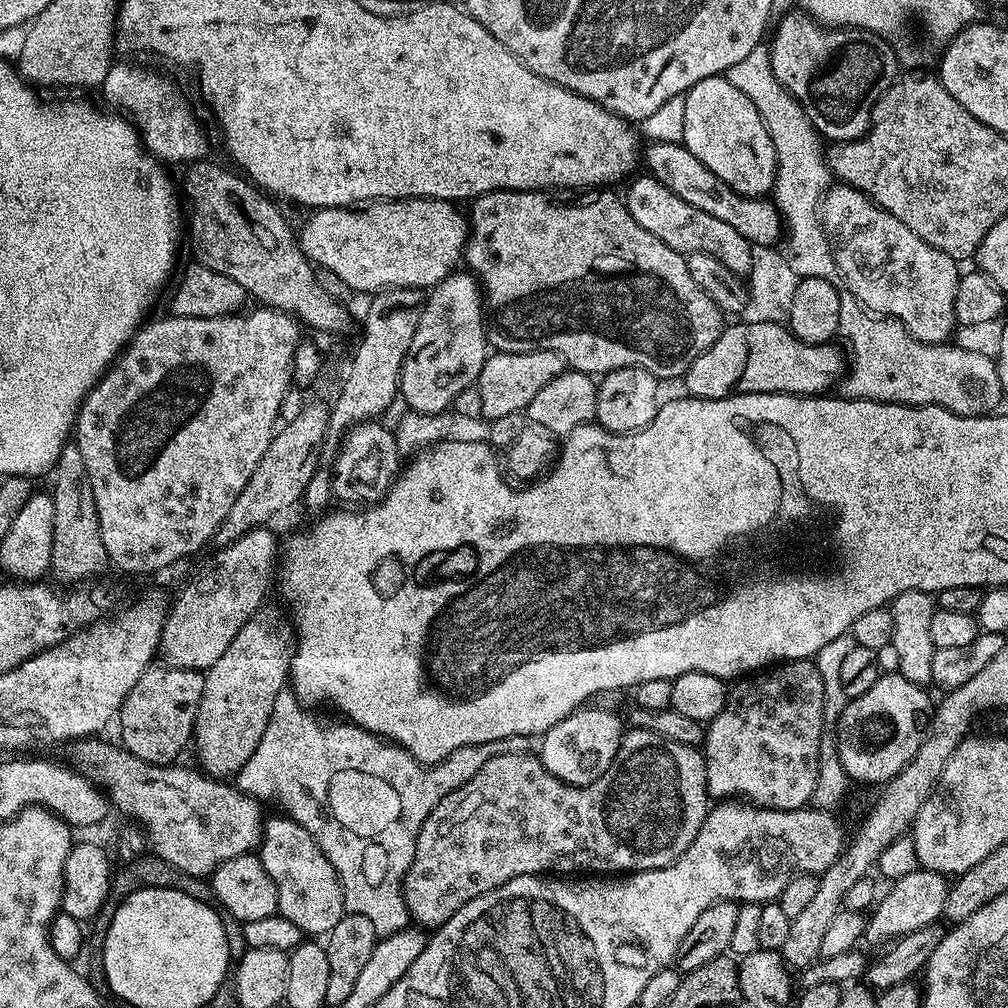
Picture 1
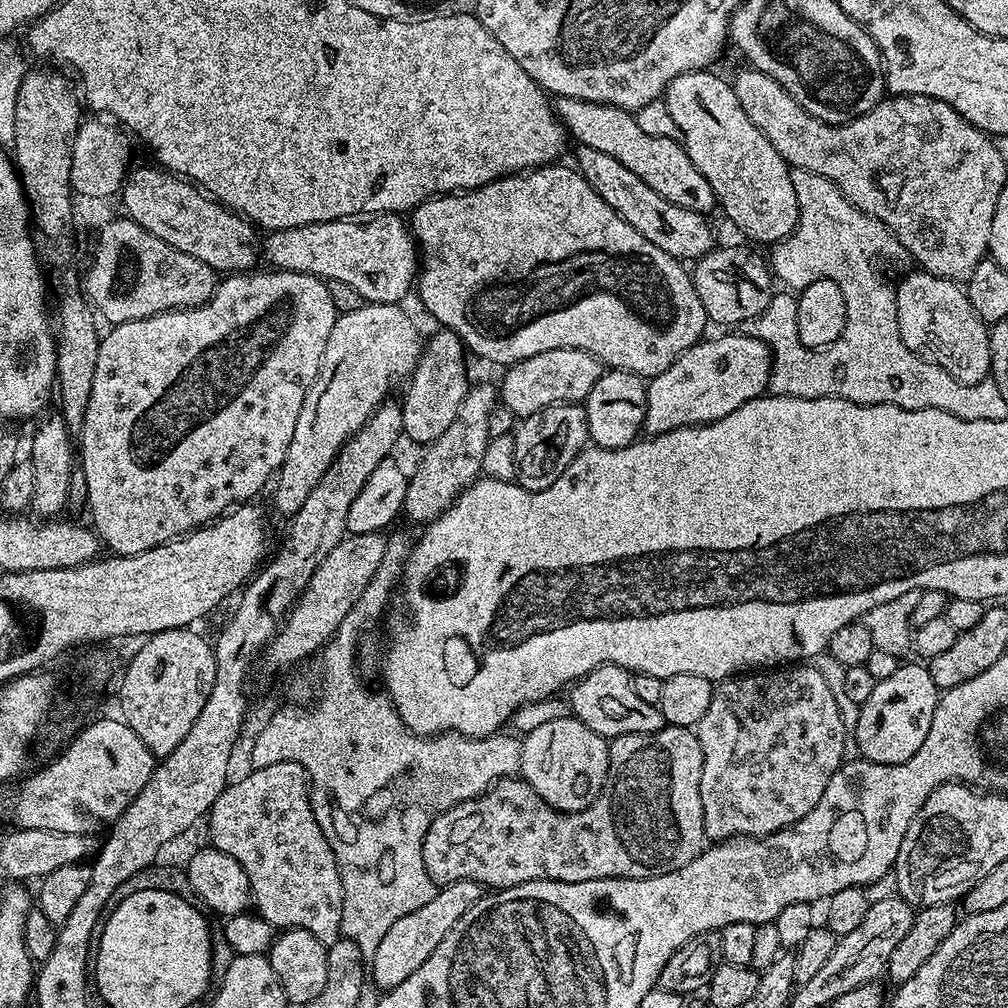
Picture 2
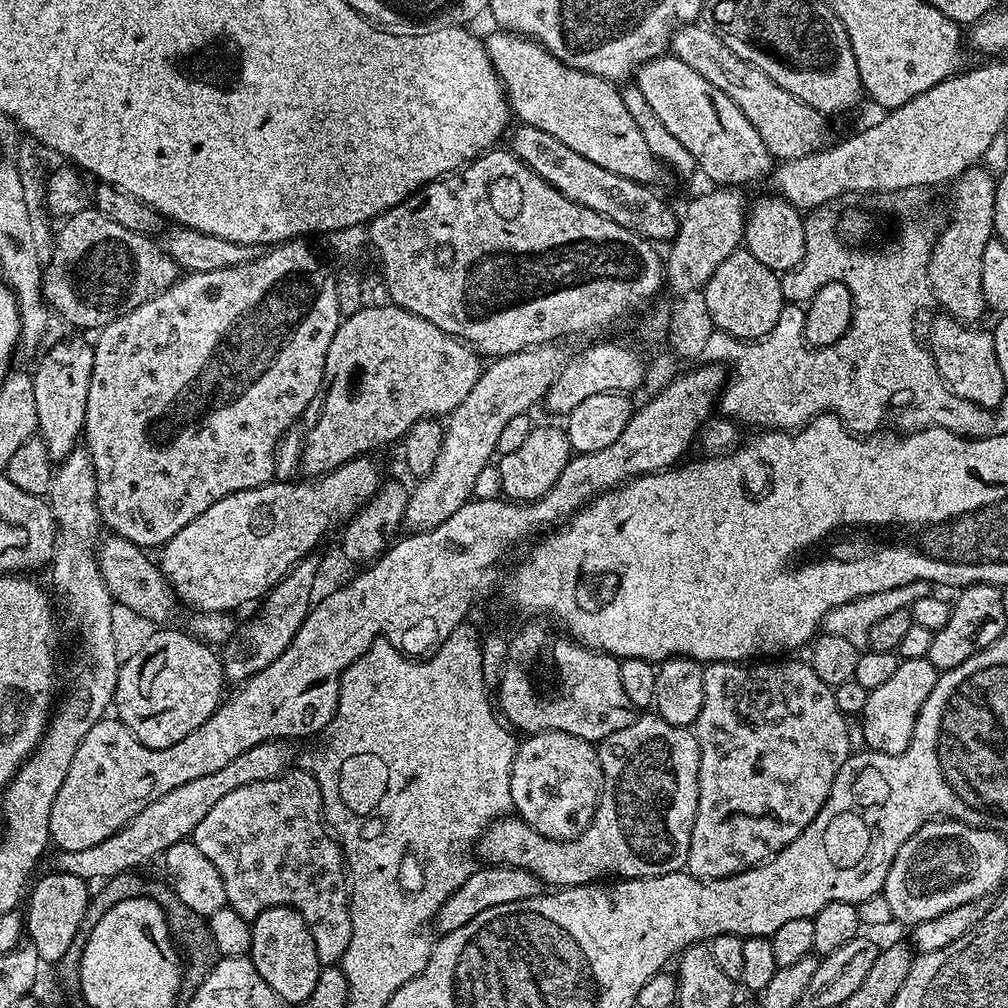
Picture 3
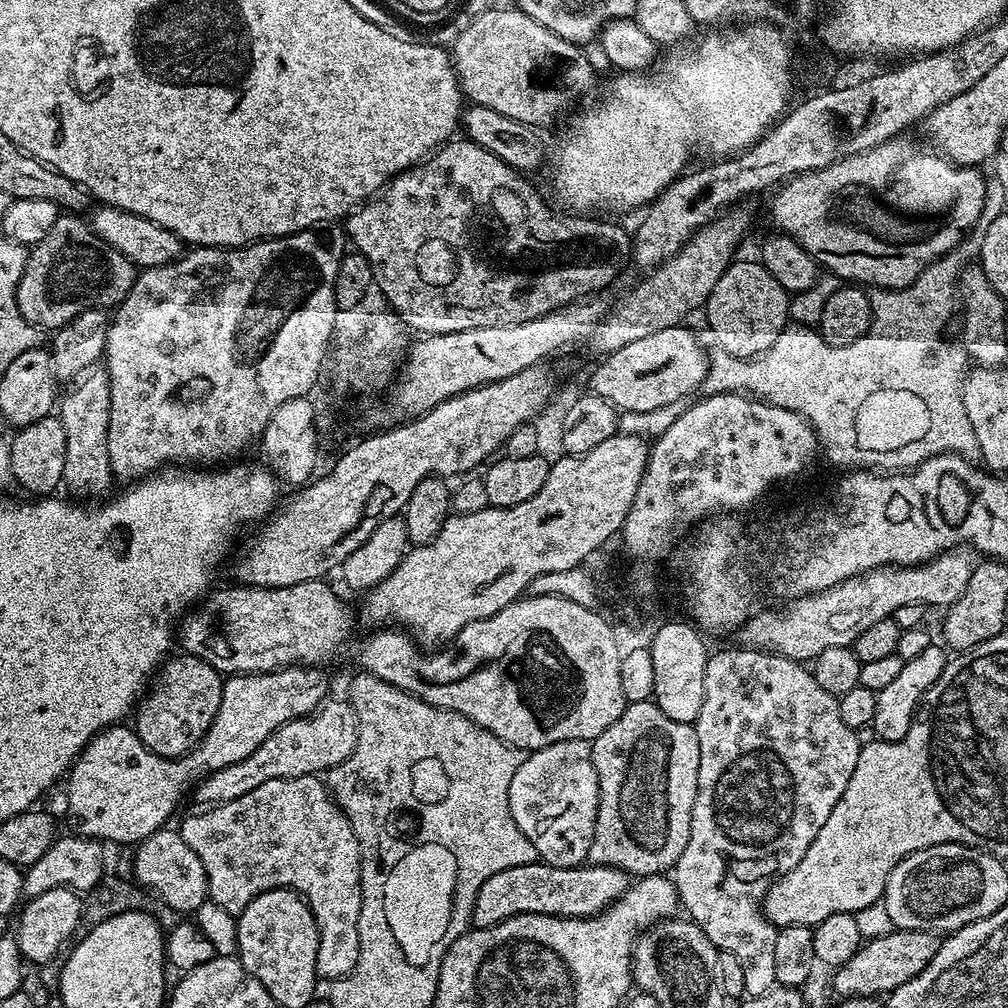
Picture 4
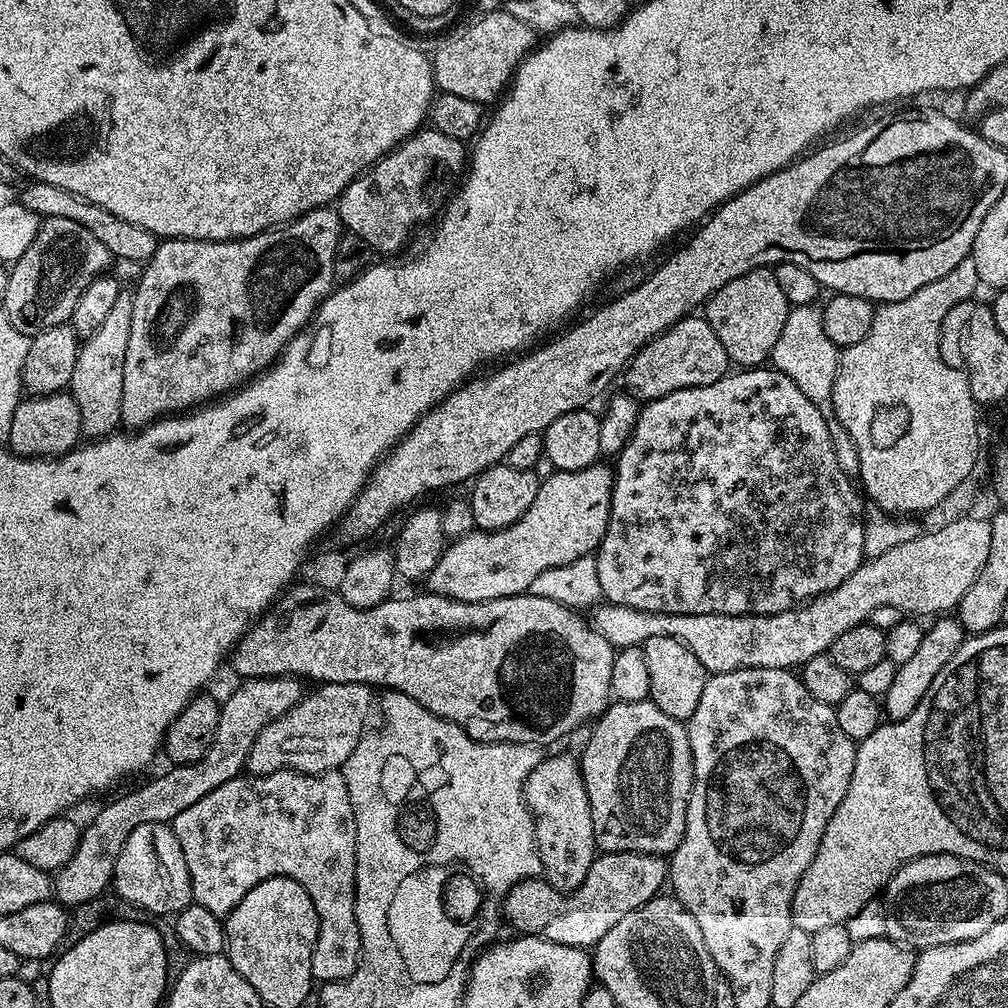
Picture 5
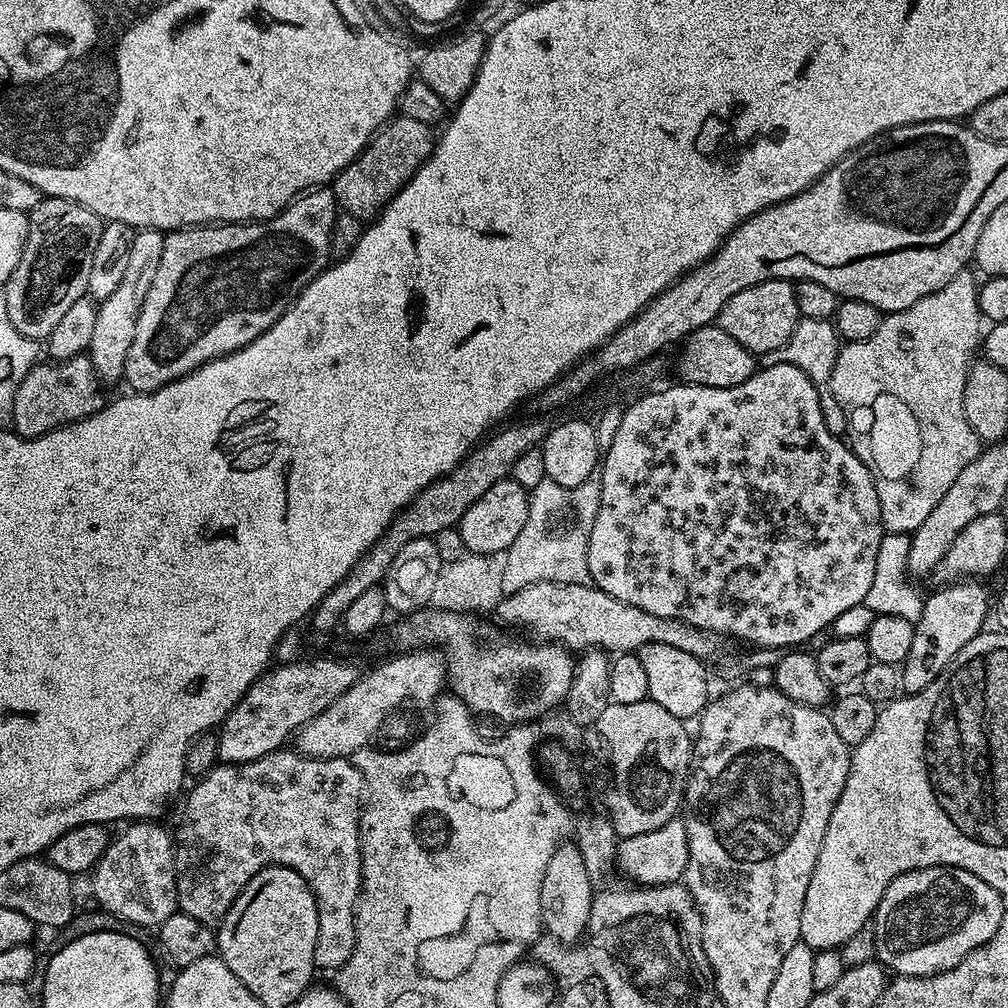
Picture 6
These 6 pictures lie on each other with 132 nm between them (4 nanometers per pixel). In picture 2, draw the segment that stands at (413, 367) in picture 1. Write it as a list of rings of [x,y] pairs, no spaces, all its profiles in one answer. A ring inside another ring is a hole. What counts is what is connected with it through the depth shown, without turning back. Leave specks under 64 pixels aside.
[[[439,329],[437,333],[420,350],[420,361],[407,381],[408,393],[402,399],[402,426],[404,436],[412,439],[419,446],[433,444],[450,427],[450,422],[458,414],[458,406],[462,406],[462,398],[466,398],[470,387],[468,368],[464,365],[466,349],[460,336],[448,329]]]

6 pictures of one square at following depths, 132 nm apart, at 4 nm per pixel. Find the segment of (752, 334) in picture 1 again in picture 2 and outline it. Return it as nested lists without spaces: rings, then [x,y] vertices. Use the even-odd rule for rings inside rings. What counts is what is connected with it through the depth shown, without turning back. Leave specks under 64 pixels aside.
[[[743,334],[737,336],[716,336],[713,340],[701,339],[699,344],[690,346],[662,374],[647,381],[646,418],[643,431],[648,436],[660,436],[675,428],[694,428],[697,424],[709,424],[726,414],[734,414],[743,404],[765,395],[768,387],[768,373],[772,370],[772,353],[758,338]]]

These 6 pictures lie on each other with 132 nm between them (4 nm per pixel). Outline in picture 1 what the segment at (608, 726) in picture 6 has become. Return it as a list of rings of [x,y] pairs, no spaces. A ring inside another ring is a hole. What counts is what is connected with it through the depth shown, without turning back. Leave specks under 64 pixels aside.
[[[632,728],[623,733],[620,741],[620,749],[606,774],[594,782],[590,782],[584,788],[573,784],[562,782],[554,778],[544,769],[539,755],[525,754],[522,752],[511,752],[510,754],[498,754],[490,758],[458,790],[446,794],[438,802],[436,809],[426,818],[422,830],[416,839],[414,858],[410,862],[410,870],[404,876],[404,901],[408,907],[409,917],[421,929],[435,930],[443,926],[453,914],[466,902],[502,886],[519,876],[539,876],[541,874],[631,874],[633,872],[645,872],[655,868],[666,868],[675,862],[679,856],[694,842],[702,822],[708,817],[710,797],[708,795],[708,783],[706,782],[706,766],[704,765],[704,754],[699,747],[691,748],[682,742],[674,742],[662,738],[653,732],[647,732],[641,728]]]

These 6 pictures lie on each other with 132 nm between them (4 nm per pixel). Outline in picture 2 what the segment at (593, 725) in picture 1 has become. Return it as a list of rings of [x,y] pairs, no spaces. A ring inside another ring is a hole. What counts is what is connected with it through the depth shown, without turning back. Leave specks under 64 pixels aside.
[[[571,714],[560,716],[557,720],[544,720],[537,728],[529,730],[528,737],[523,737],[519,775],[552,808],[560,812],[581,812],[589,808],[604,789],[608,777],[608,746],[609,741],[605,737],[594,734],[590,726]]]

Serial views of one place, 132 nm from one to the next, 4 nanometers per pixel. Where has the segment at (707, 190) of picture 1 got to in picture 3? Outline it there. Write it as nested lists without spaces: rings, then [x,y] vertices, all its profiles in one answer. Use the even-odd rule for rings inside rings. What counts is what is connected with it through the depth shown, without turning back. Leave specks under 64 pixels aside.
[[[524,38],[519,43],[520,56],[508,44],[491,45],[490,48],[493,61],[498,62],[511,115],[521,124],[554,134],[558,142],[570,146],[570,150],[582,154],[582,158],[590,158],[590,162],[602,166],[602,170],[610,170],[610,174],[656,186],[664,176],[665,165],[647,146],[621,90],[616,89],[619,87],[601,76],[568,68],[535,40]]]

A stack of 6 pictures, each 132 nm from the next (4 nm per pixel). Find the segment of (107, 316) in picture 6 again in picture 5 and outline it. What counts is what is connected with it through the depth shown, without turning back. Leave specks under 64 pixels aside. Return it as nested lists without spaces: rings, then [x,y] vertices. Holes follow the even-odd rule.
[[[122,290],[102,326],[94,330],[80,345],[78,362],[74,362],[74,374],[70,391],[78,402],[78,414],[82,414],[81,433],[88,438],[111,436],[121,427],[122,378],[126,366],[126,345],[130,343],[130,317],[133,316],[132,292]]]

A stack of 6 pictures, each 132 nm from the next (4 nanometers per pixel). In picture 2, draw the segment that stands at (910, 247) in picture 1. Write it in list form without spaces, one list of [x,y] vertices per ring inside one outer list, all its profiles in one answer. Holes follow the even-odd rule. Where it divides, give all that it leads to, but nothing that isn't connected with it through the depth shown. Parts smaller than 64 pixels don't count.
[[[915,270],[896,284],[896,313],[902,342],[910,351],[930,360],[958,382],[989,379],[992,371],[990,328],[970,306],[967,291],[957,281]]]

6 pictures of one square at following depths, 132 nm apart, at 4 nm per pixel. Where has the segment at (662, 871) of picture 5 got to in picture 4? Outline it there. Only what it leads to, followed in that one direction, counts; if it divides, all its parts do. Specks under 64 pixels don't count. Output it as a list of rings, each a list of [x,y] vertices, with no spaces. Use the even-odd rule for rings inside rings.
[[[537,862],[498,870],[482,882],[478,898],[474,898],[472,924],[477,928],[494,926],[518,914],[550,914],[551,916],[596,916],[613,904],[628,889],[630,877],[620,868],[589,863],[578,868],[556,868]]]

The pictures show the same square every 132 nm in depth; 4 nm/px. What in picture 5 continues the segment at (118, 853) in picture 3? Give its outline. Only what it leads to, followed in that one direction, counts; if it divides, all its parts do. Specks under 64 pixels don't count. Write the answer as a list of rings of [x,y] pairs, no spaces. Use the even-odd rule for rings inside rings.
[[[320,684],[312,693],[310,691],[304,694],[299,702],[293,706],[292,709],[286,710],[284,714],[277,718],[277,720],[270,721],[269,724],[258,734],[254,740],[254,744],[250,749],[250,754],[247,763],[247,771],[253,776],[265,776],[271,772],[334,772],[343,769],[346,758],[350,758],[350,754],[354,754],[354,750],[358,746],[358,742],[366,735],[366,729],[369,727],[368,719],[372,716],[372,708],[377,707],[378,700],[374,695],[372,697],[373,689],[366,684]]]

